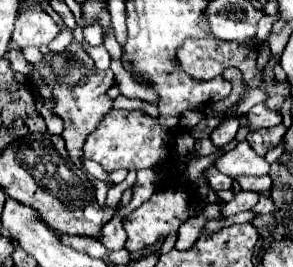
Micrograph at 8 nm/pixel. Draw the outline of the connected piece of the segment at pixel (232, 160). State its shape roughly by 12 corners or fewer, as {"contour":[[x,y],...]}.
{"contour":[[246,140],[214,162],[231,178],[270,170]]}

